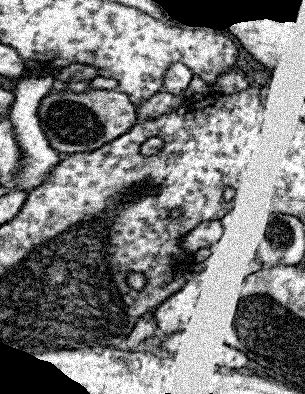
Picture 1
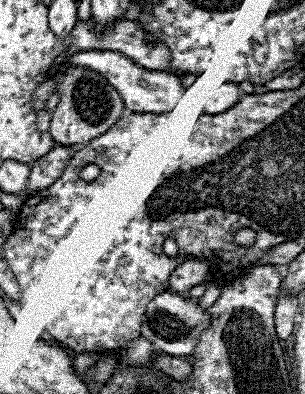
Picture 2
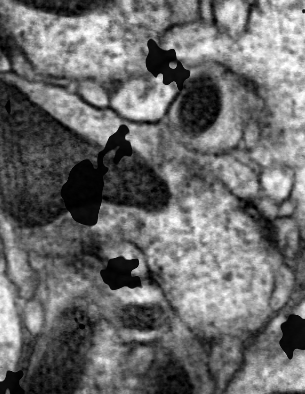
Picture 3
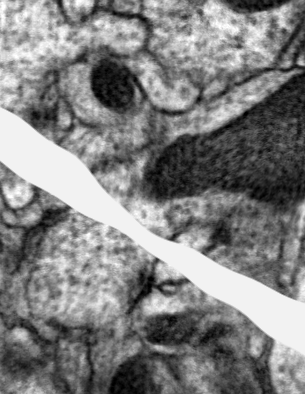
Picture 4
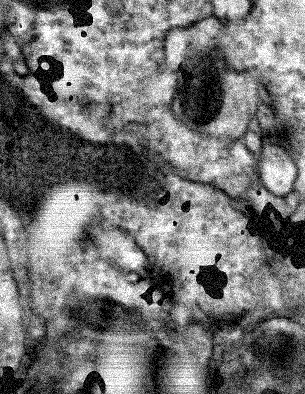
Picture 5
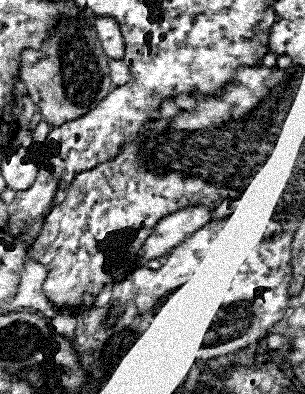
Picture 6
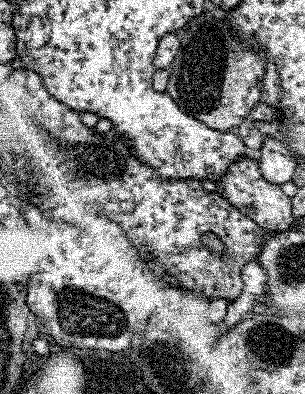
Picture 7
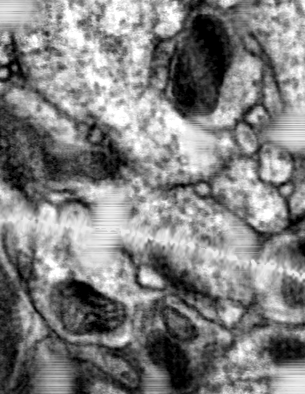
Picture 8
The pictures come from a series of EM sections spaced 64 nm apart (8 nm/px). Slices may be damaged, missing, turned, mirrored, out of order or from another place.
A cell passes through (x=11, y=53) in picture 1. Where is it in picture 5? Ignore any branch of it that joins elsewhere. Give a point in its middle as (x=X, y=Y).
(x=231, y=0)

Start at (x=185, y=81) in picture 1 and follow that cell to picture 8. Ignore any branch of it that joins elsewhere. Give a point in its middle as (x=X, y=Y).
(x=276, y=167)

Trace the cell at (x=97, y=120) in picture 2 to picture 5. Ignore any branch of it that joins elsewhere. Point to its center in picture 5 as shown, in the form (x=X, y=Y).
(x=212, y=98)

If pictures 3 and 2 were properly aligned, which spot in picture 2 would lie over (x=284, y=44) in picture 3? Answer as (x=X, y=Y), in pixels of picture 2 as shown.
(x=11, y=38)

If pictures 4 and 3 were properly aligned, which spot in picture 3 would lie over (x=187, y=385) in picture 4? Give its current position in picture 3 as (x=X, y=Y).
(x=108, y=371)

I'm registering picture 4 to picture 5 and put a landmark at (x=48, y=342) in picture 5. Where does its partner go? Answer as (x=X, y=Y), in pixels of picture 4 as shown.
(x=243, y=363)

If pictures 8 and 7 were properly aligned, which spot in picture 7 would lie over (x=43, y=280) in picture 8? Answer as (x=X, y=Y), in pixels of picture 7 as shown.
(x=39, y=284)

